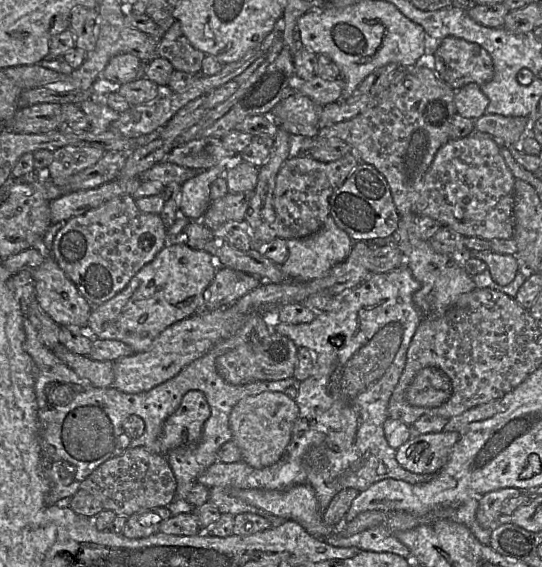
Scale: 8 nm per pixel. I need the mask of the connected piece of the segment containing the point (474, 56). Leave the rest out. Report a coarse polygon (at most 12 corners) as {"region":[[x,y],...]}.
{"region":[[454,36],[429,65],[455,91],[492,80],[492,58]]}

